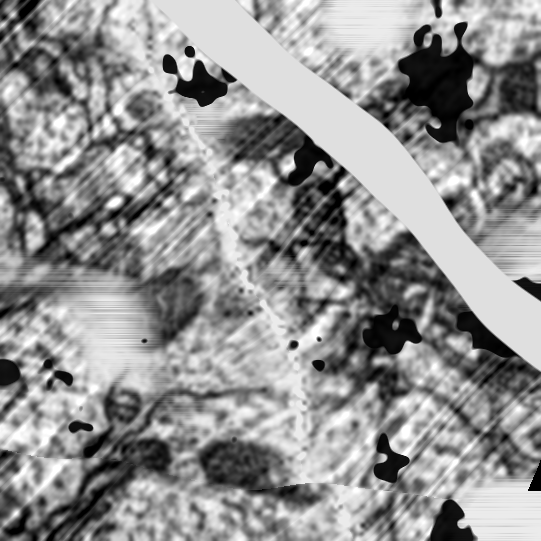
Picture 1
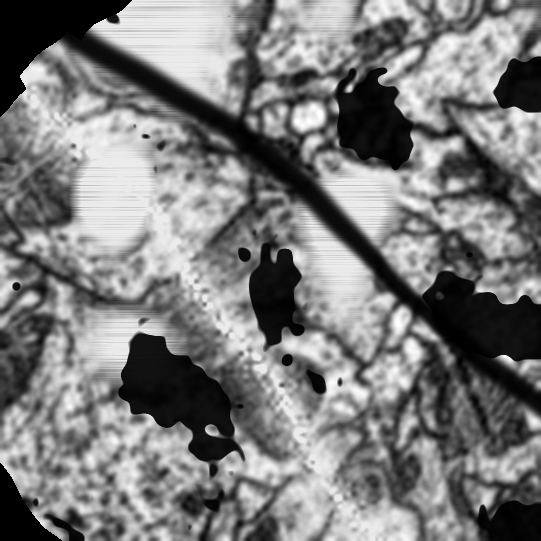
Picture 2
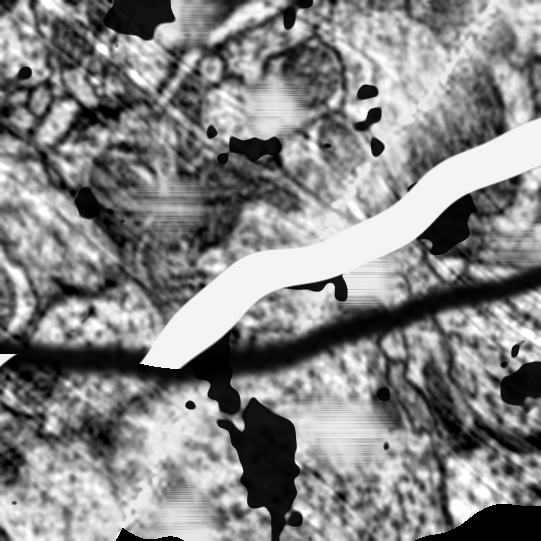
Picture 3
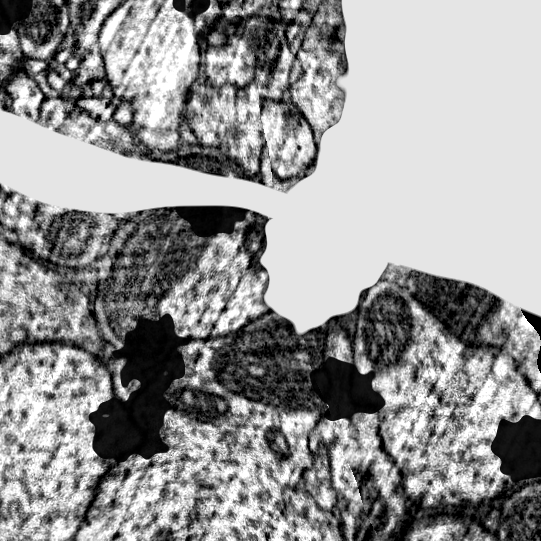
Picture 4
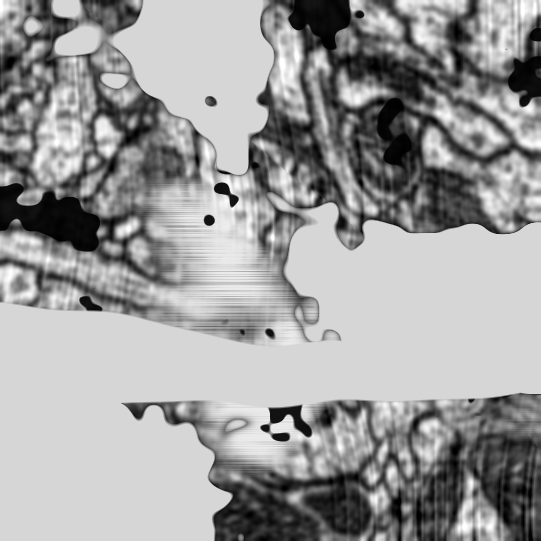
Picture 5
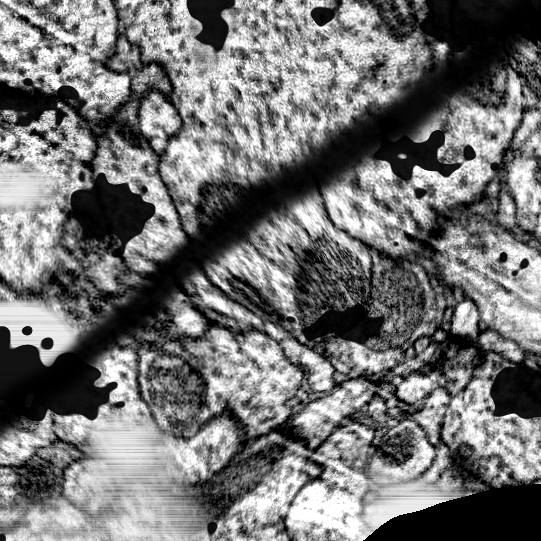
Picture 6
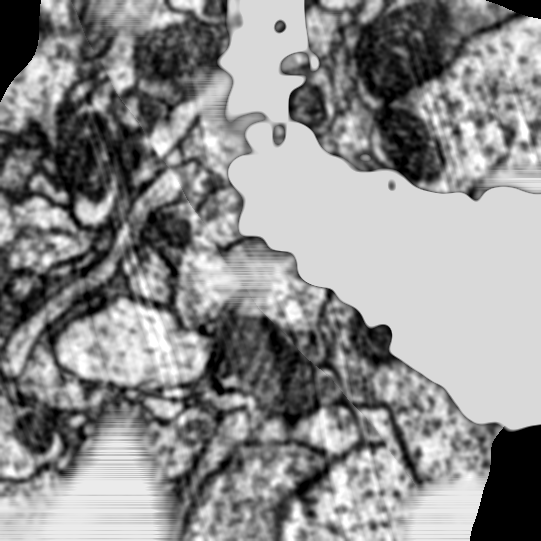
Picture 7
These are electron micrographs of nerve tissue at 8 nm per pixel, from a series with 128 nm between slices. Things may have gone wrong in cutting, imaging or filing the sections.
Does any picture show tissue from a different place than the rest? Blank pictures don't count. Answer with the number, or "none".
none

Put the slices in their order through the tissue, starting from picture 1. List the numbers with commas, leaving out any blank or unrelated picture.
1, 6, 2, 3, 4, 7, 5

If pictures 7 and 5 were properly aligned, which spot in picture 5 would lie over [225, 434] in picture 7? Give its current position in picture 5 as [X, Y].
[164, 288]

